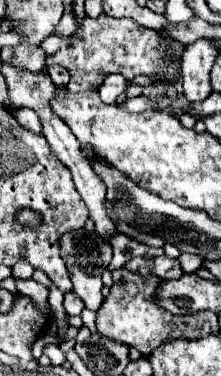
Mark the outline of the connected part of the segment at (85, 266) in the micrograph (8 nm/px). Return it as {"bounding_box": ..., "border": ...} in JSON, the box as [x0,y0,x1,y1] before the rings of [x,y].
{"bounding_box":[59,227,113,311],"border":[[[81,227],[77,231],[67,231],[65,235],[61,235],[59,241],[61,241],[61,257],[63,257],[65,267],[69,271],[69,277],[71,277],[71,283],[73,283],[73,291],[83,299],[87,309],[97,311],[99,305],[103,303],[101,275],[109,267],[111,257],[113,257],[111,245],[103,237],[99,237],[95,231],[87,231],[85,227]]]}

